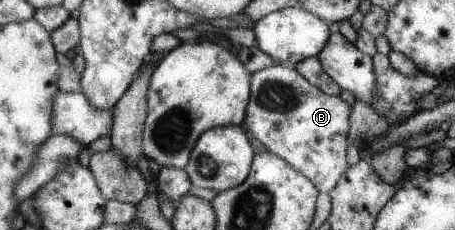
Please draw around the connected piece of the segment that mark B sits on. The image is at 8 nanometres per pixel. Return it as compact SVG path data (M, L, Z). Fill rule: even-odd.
M270 64L249 77L246 123L268 152L286 160L322 193L328 193L346 171L348 104L340 96L326 94L294 67Z

